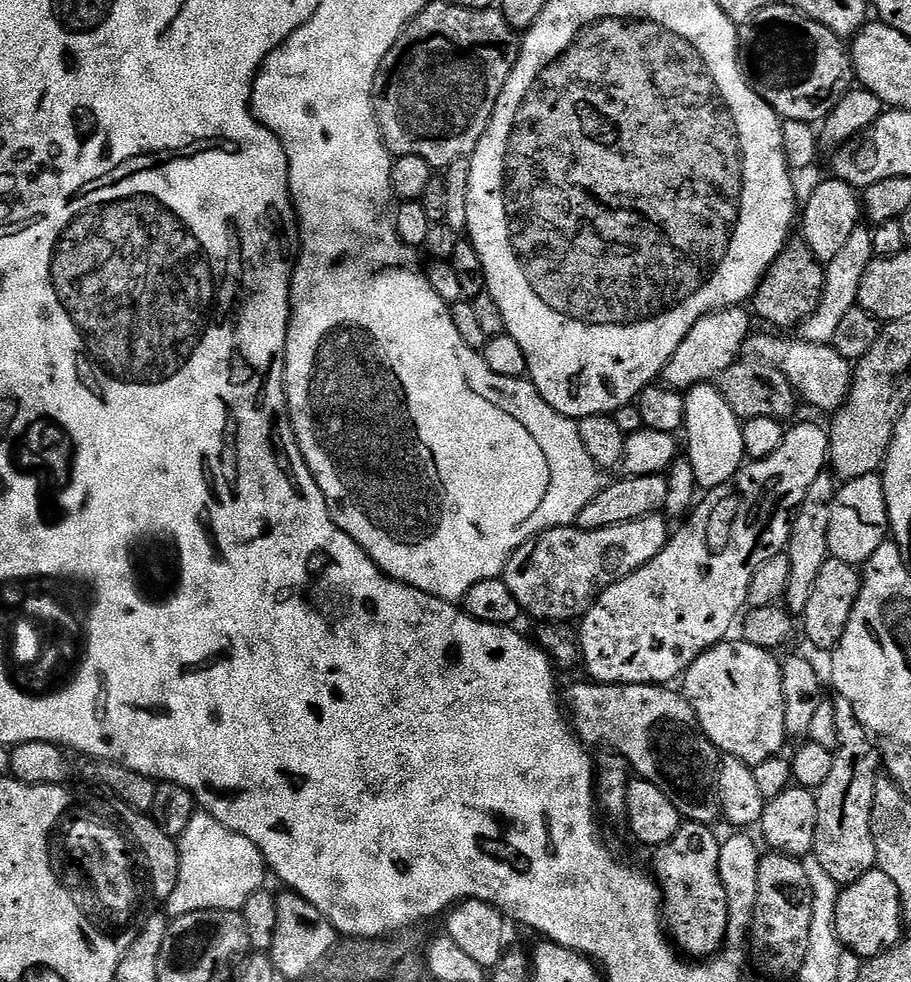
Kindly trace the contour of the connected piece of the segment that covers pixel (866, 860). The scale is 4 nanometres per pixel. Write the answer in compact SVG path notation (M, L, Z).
M839 698L833 699L832 705L838 725L838 742L830 778L826 778L826 782L822 782L822 786L816 792L818 830L812 852L814 857L816 856L815 863L822 865L826 874L830 874L830 878L834 878L836 884L847 886L858 882L862 874L876 868L870 818L876 781L882 768L882 756L878 748L872 745L874 740L868 729L862 726L858 714L854 714L854 706Z

